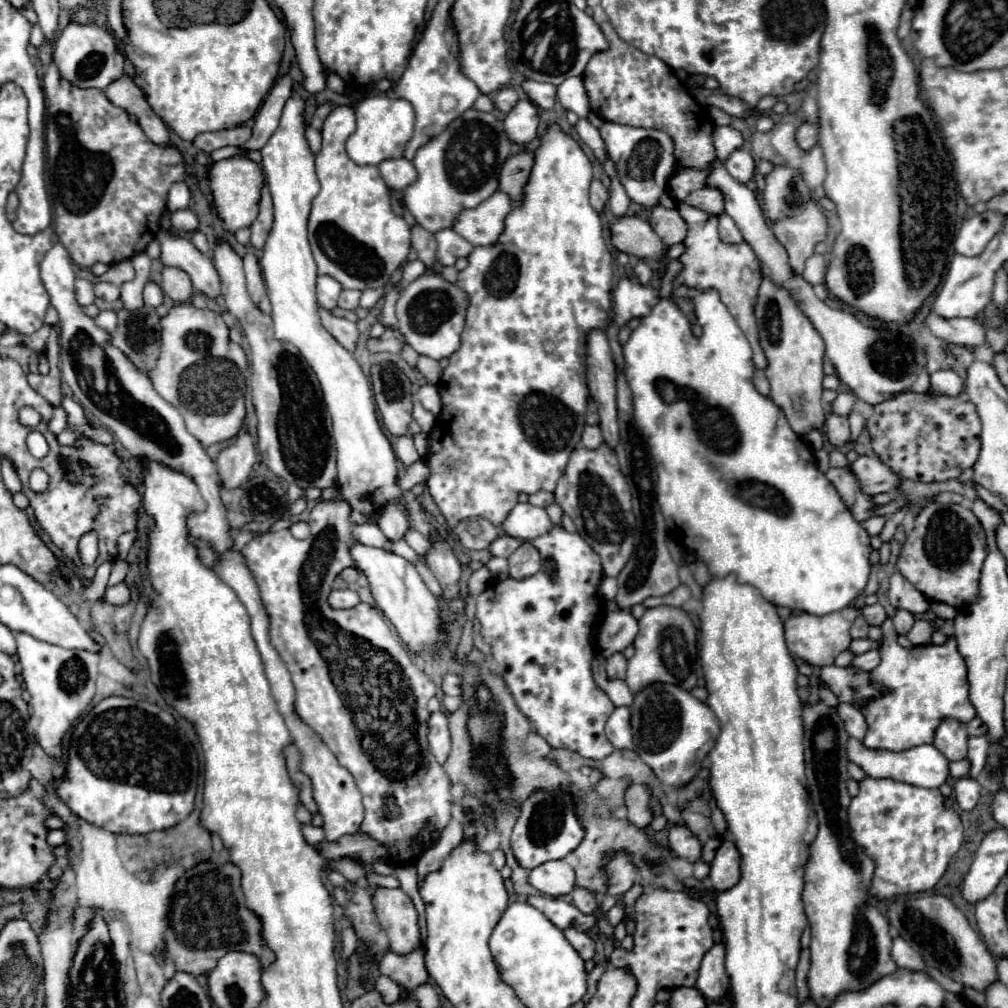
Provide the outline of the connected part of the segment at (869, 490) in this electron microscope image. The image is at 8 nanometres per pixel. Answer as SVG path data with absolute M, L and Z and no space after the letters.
M858 456L858 460L850 466L850 470L858 476L862 490L870 496L900 488L900 476L896 476L876 456Z

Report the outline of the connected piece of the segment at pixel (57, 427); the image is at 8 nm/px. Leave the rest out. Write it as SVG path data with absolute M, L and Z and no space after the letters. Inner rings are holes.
M56 408L52 420L48 422L48 430L50 430L52 434L60 434L64 428L66 428L66 426L64 426L64 410Z

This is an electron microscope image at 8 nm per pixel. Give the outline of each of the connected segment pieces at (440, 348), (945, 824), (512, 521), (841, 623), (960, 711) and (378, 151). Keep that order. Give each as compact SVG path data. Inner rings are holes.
M436 272L424 274L410 282L396 302L398 328L404 334L406 342L418 354L440 360L454 354L460 348L460 330L464 328L466 306L468 298L464 298L464 292L456 284L446 282Z
M868 776L860 782L860 792L850 802L848 822L856 842L876 858L878 866L876 878L872 880L872 894L878 898L934 888L964 838L958 814L952 810L950 800L938 790Z
M526 502L526 504L516 504L500 528L506 536L518 538L518 540L534 540L546 534L552 528L552 522L544 508L538 508Z
M848 606L844 610L838 610L838 612L832 612L832 614L824 614L824 616L814 616L814 614L806 614L806 612L796 612L792 614L786 622L784 622L784 628L786 628L786 642L788 642L788 648L794 656L806 660L808 664L812 666L828 666L834 662L834 658L848 650L852 638L850 638L850 628L852 628L852 622L854 618L858 616L860 612L854 608L854 606Z
M886 618L880 626L884 634L882 644L882 662L872 670L872 678L880 682L880 686L892 688L892 694L884 694L876 702L868 702L862 706L862 714L868 722L868 734L864 744L870 748L886 748L886 750L906 750L918 744L930 744L932 734L940 720L956 718L960 722L970 722L976 716L974 706L968 698L968 680L964 660L956 648L956 638L948 636L948 640L940 646L924 644L902 648L896 642L896 630L892 620Z
M388 94L366 96L354 106L356 112L356 132L346 142L346 152L356 164L380 164L386 158L400 158L404 152L404 142L412 136L414 110L408 100L390 98Z

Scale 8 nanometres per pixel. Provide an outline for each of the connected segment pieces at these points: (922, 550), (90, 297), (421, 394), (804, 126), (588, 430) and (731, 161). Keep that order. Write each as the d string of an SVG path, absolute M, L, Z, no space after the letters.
M928 502L916 516L916 524L906 536L898 556L898 570L928 600L964 610L978 600L978 582L986 556L986 532L970 508L960 504Z
M76 280L76 300L80 306L88 306L94 304L94 290L92 290L92 282L88 280Z
M426 384L426 386L418 388L416 400L418 400L428 412L432 412L434 416L438 416L438 414L442 412L442 400L440 400L440 394L438 394L438 390L436 390L434 384Z
M802 122L796 128L796 142L804 152L810 152L818 144L818 124Z
M586 426L582 432L582 446L588 450L596 450L602 444L602 434L598 426Z
M738 148L734 150L726 162L724 162L726 170L738 180L738 182L748 182L754 176L754 158L750 152Z

